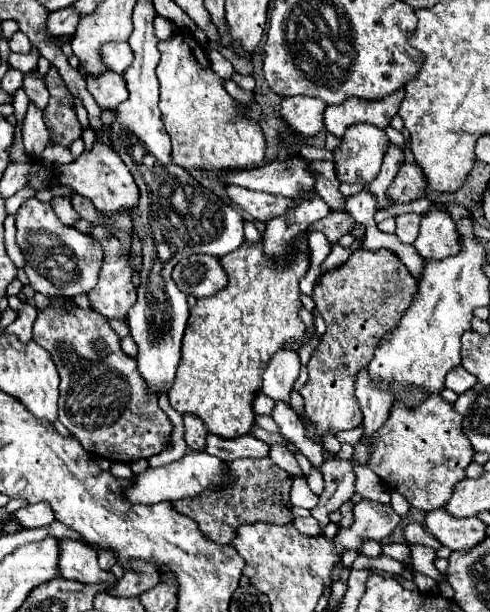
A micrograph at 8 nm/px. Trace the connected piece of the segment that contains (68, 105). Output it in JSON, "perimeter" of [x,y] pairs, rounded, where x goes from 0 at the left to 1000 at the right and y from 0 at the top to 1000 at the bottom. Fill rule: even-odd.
{"perimeter":[[[102,108],[94,121],[94,144],[102,150],[98,176],[90,180],[90,199],[102,216],[102,229],[122,239],[143,239],[167,219],[167,203],[155,193],[151,160],[135,147],[127,127],[118,127],[118,114]]]}

